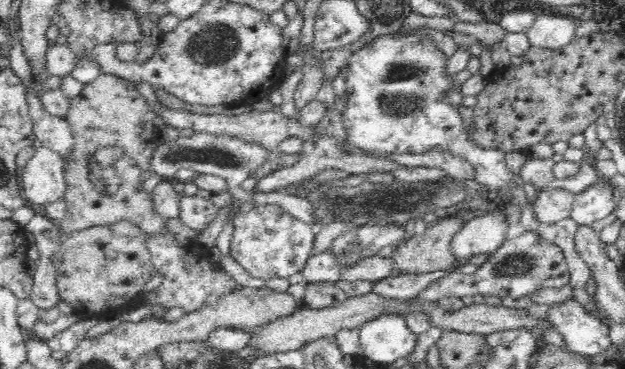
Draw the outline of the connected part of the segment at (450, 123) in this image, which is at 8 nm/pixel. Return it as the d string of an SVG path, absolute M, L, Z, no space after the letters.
M422 26L400 30L401 27L392 29L390 34L379 35L370 44L351 53L348 70L344 74L348 100L341 112L347 142L365 155L426 154L432 150L445 150L447 154L469 162L476 169L476 182L482 188L495 188L501 194L506 192L512 201L518 202L521 208L520 222L527 231L536 231L543 239L562 249L570 270L568 285L572 288L574 298L600 319L596 314L596 304L585 289L591 276L590 267L575 248L575 234L579 225L570 217L552 225L538 222L533 205L526 202L524 186L516 186L514 178L508 173L505 153L484 148L474 141L462 123L460 110L448 102L450 92L460 90L460 84L455 84L454 75L448 72L449 58L440 50L438 42L434 42Z

